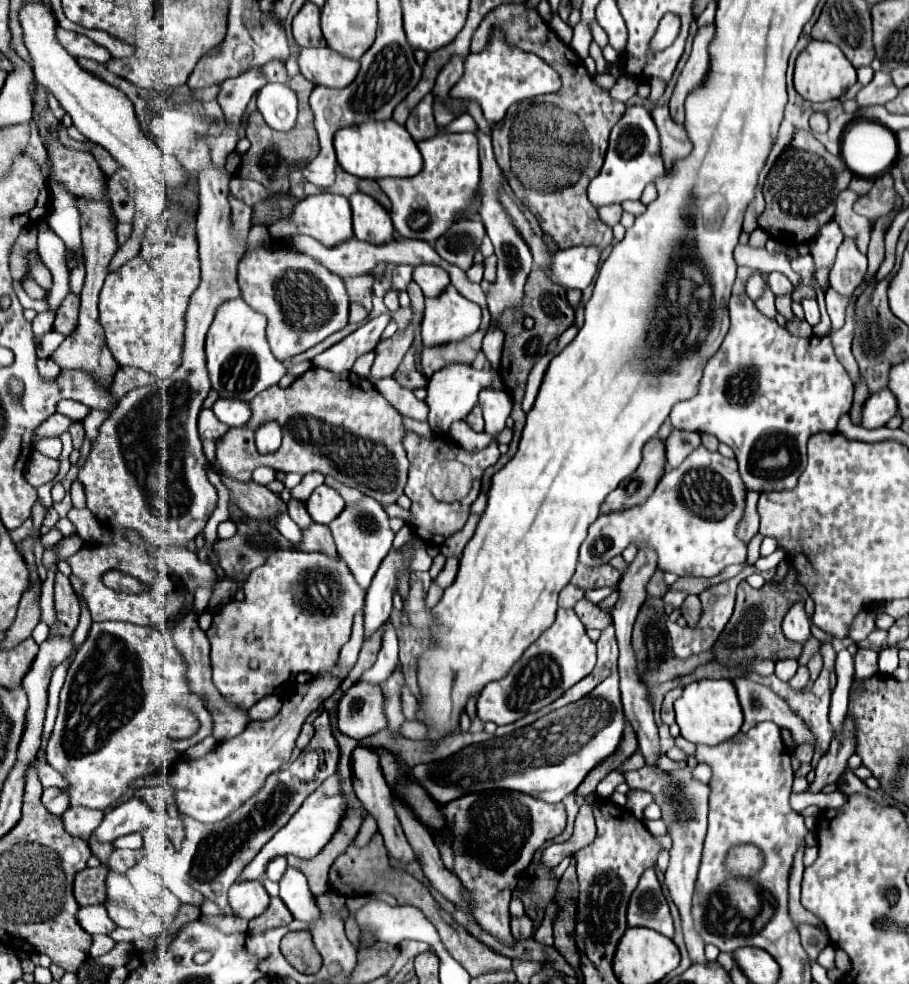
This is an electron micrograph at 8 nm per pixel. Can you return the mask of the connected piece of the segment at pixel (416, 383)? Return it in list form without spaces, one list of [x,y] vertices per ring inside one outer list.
[[[410,347],[410,351],[404,355],[398,371],[392,375],[402,387],[414,391],[418,387],[426,387],[426,379],[424,375],[416,369],[416,349]]]

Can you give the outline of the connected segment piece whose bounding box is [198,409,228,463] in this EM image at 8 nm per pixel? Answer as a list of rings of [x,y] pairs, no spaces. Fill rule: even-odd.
[[[202,409],[200,417],[198,417],[198,431],[200,431],[200,439],[204,445],[204,453],[208,457],[208,461],[214,461],[214,449],[216,449],[216,439],[220,439],[226,431],[228,425],[224,425],[222,421],[216,419],[216,415],[212,413],[212,409]]]

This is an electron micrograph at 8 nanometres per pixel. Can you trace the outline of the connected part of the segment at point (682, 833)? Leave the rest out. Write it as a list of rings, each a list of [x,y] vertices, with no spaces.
[[[644,765],[636,771],[626,771],[626,783],[630,789],[644,789],[650,791],[656,797],[656,803],[662,807],[662,819],[668,825],[668,835],[672,837],[674,845],[670,849],[670,865],[664,873],[664,887],[668,897],[676,903],[680,917],[682,917],[682,929],[684,929],[684,943],[690,955],[692,963],[708,963],[704,955],[704,941],[696,933],[692,923],[692,893],[694,883],[700,867],[702,857],[702,843],[706,837],[706,815],[708,815],[708,787],[694,781],[690,769],[672,771],[672,773],[656,773],[652,767]]]

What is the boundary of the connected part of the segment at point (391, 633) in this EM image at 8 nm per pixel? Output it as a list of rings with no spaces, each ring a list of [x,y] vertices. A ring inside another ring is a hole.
[[[392,619],[384,623],[384,635],[382,635],[382,649],[378,653],[376,663],[372,669],[368,669],[362,679],[384,683],[396,669],[398,665],[398,639],[396,639],[396,629],[392,625]]]

